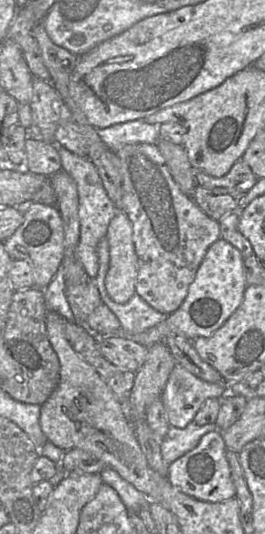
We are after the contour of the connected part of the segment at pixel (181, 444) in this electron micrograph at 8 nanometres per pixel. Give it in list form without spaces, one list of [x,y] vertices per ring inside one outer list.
[[[193,420],[185,428],[170,426],[160,444],[164,462],[169,465],[174,460],[194,449],[203,435],[215,431],[215,423],[198,425]]]

